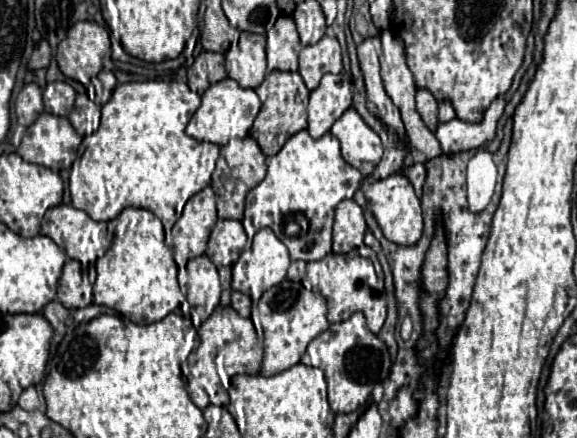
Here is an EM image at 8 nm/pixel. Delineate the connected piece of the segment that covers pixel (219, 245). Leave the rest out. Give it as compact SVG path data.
M217 220L207 246L209 260L219 266L231 266L237 262L243 246L247 242L247 234L239 220Z

